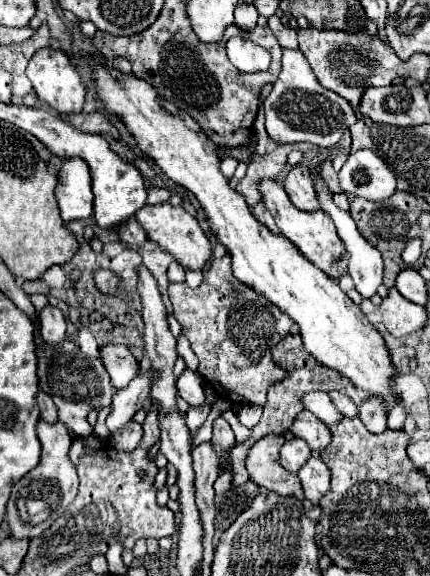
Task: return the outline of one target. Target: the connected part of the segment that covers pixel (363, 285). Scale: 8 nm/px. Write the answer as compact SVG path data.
M319 178L315 182L315 190L319 194L321 208L335 222L337 232L349 252L349 276L353 278L357 292L363 298L371 298L373 294L377 294L377 288L383 282L383 258L379 250L373 248L367 240L363 240L349 212L339 210L331 202L331 192L325 188L325 184Z

